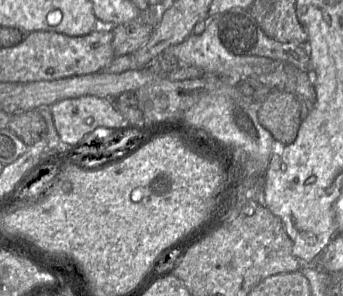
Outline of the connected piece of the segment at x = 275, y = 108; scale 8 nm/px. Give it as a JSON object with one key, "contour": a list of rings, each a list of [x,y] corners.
{"contour":[[[274,90],[258,109],[258,120],[274,140],[289,145],[297,137],[301,124],[301,104],[294,93]]]}

